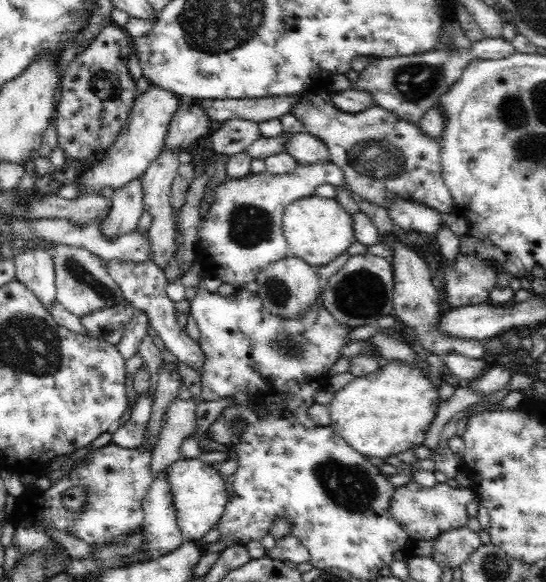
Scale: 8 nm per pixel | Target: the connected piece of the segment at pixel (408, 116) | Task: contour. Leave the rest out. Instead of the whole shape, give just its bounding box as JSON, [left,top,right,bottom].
[352,39,517,123]

